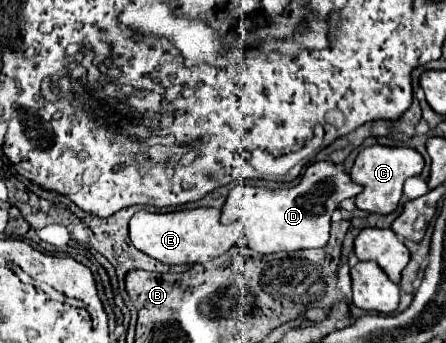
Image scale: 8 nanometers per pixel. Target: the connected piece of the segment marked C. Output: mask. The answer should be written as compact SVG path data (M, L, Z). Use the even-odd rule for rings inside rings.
M370 145L362 149L352 165L350 175L356 183L364 185L364 191L356 197L356 207L370 213L390 213L398 207L402 197L402 185L408 177L422 173L424 159L412 147L390 147L390 145Z

